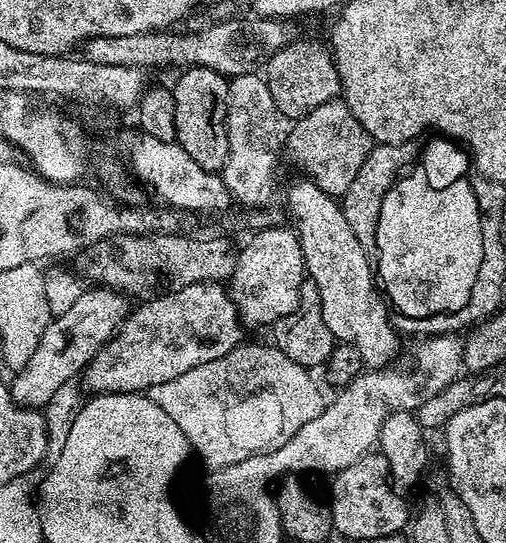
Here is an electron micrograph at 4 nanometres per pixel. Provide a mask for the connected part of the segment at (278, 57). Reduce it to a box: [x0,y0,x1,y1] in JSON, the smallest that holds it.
[263,39,342,119]

